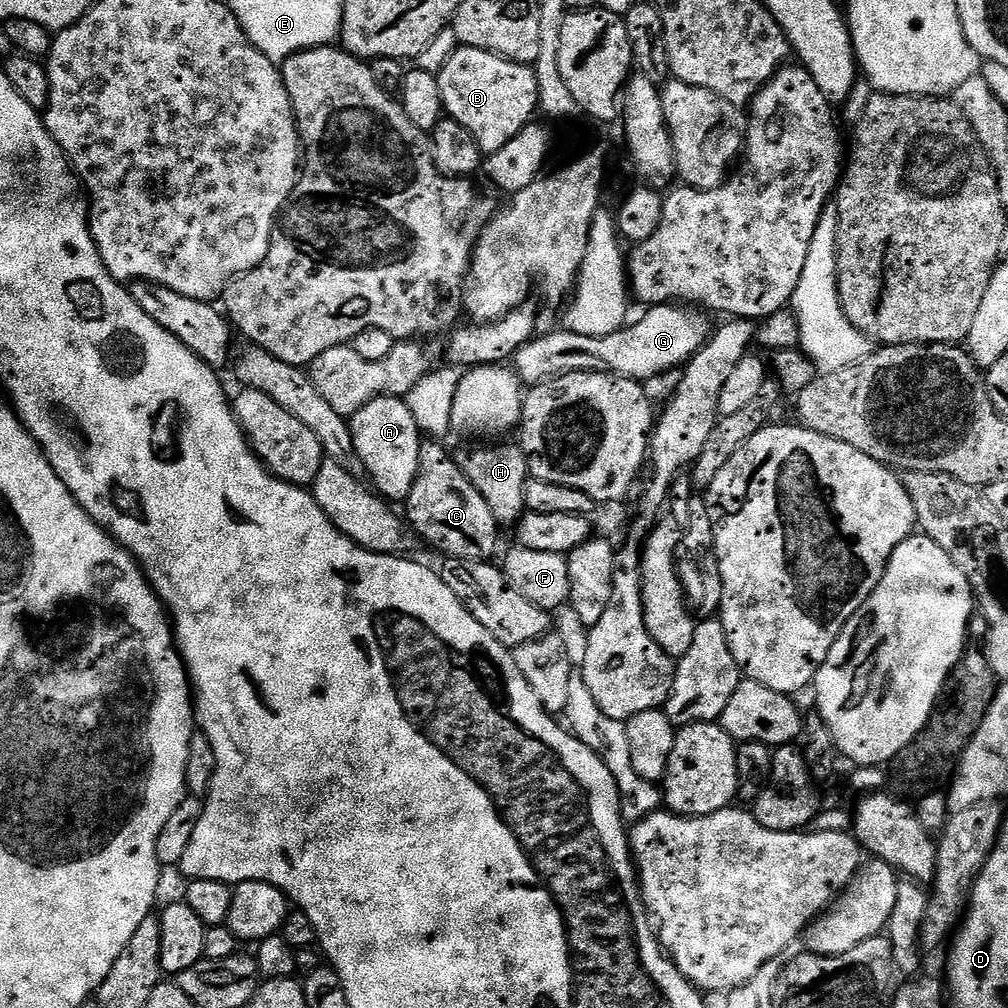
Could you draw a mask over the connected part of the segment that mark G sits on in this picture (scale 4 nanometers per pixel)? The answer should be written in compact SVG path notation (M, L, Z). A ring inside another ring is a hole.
M671 303L649 307L645 311L648 313L633 328L625 326L600 340L567 330L552 332L549 336L537 335L529 344L517 350L514 371L528 386L542 384L553 376L565 376L568 372L614 372L617 376L648 382L651 376L667 368L679 369L709 339L708 316L703 311L700 313L691 310L691 307L673 306Z

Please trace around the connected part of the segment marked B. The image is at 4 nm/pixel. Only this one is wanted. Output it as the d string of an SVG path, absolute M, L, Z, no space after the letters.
M458 46L436 73L440 107L447 119L469 132L481 153L502 150L527 124L533 123L538 110L538 80L535 67L504 60L498 54Z

